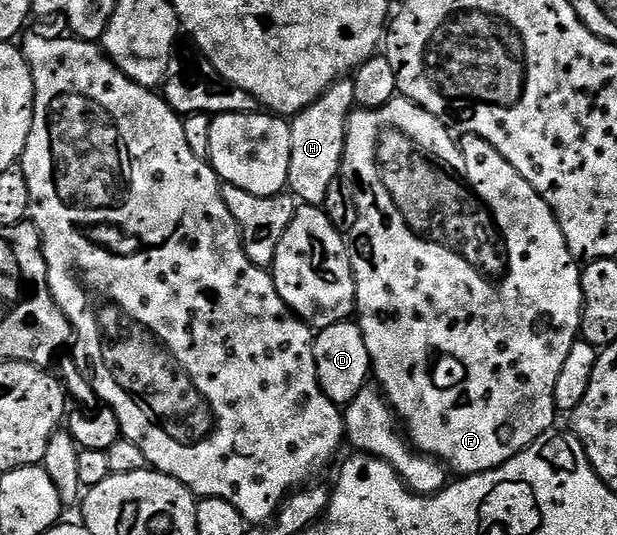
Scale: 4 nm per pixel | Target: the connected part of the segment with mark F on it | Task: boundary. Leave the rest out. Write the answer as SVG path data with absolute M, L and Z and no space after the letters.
M403 97L391 99L384 107L356 109L349 114L342 175L350 184L352 193L356 196L356 204L358 205L358 221L354 221L350 232L348 256L352 259L352 271L356 274L356 311L358 312L358 322L362 329L362 337L366 341L366 349L370 353L370 361L372 362L371 374L374 376L379 390L384 398L387 399L393 411L396 412L397 420L402 421L403 426L406 428L407 438L412 446L416 450L421 451L423 455L431 455L433 459L440 460L441 463L451 468L453 472L460 471L456 473L459 473L461 476L481 475L483 471L492 471L496 467L501 467L506 461L510 461L518 453L525 451L535 439L549 434L553 430L554 424L552 422L558 418L556 402L554 401L554 385L558 382L558 373L562 373L562 364L565 363L567 355L570 354L570 349L576 344L576 340L580 335L580 318L584 312L584 293L582 291L582 281L580 280L582 267L578 260L570 253L570 249L566 245L566 237L562 233L562 229L558 225L550 205L546 205L546 201L536 192L534 185L530 185L530 181L526 181L526 177L522 177L522 173L518 173L518 169L514 169L514 165L510 165L510 161L506 161L506 157L502 157L502 153L498 153L498 149L494 149L489 143L473 135L465 135L461 139L457 138L441 119L426 113L426 109L422 109L418 104L411 103Z

